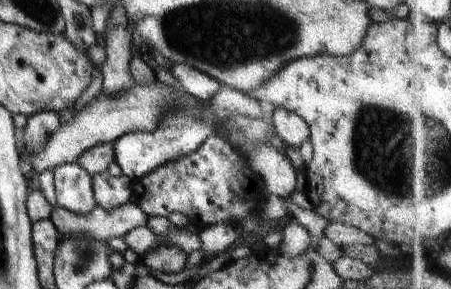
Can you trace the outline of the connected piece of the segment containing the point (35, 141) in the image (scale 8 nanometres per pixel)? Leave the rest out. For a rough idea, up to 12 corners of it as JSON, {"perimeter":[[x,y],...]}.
{"perimeter":[[58,113],[29,116],[24,129],[26,153],[42,151],[60,127]]}

